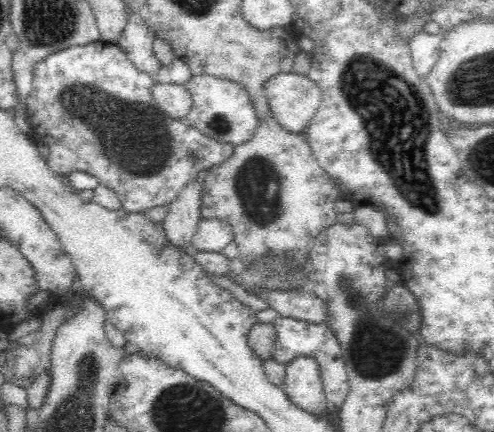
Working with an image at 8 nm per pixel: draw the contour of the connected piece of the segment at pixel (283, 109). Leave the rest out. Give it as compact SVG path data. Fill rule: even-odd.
M276 72L266 80L264 90L280 125L293 133L304 132L320 104L318 85L306 74Z

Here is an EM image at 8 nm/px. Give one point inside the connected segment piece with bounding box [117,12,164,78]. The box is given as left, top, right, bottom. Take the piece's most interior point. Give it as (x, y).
(138, 38)

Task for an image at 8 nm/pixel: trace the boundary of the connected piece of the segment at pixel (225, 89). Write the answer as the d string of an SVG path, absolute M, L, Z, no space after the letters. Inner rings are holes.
M201 74L193 75L185 87L193 98L193 107L187 116L190 126L196 127L202 134L210 138L234 146L248 142L253 138L254 131L259 125L258 117L250 97L240 85Z

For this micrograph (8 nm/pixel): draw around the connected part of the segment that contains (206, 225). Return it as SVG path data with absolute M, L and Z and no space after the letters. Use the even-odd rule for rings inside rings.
M204 218L192 236L190 249L221 252L232 240L233 232L226 222Z

